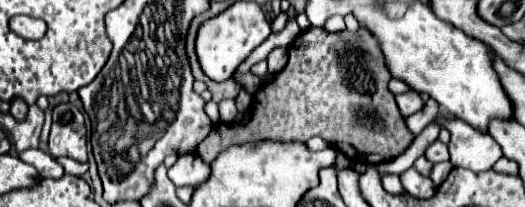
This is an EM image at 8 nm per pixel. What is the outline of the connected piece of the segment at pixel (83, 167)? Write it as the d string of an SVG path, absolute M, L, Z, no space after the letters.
M57 158L57 162L65 168L65 174L71 174L71 176L83 176L87 172L87 164L81 164L81 162L75 162L71 158Z

